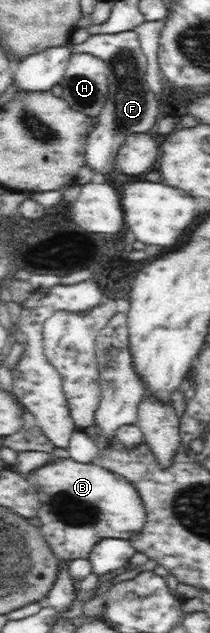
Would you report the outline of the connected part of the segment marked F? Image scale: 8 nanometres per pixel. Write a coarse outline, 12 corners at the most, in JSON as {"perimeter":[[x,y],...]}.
{"perimeter":[[135,31],[72,45],[108,67],[86,164],[110,172],[128,133],[153,132],[158,101]]}

